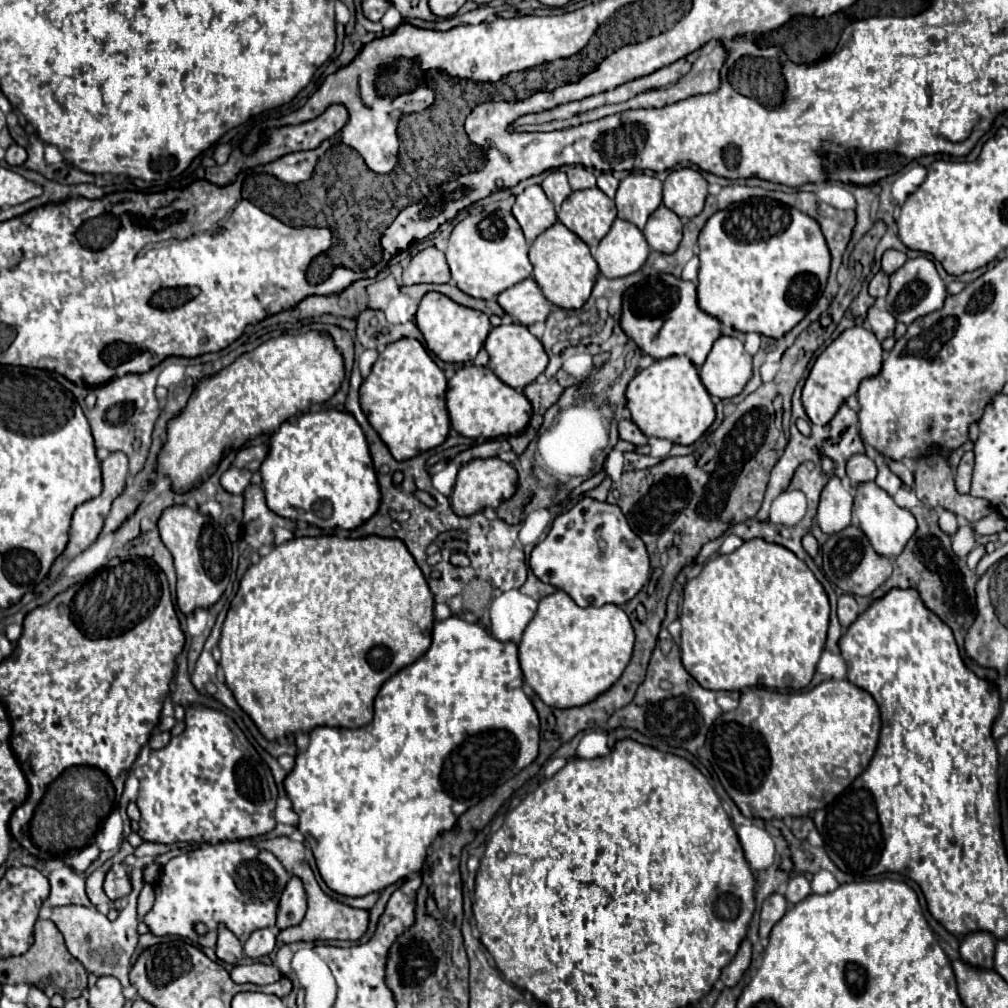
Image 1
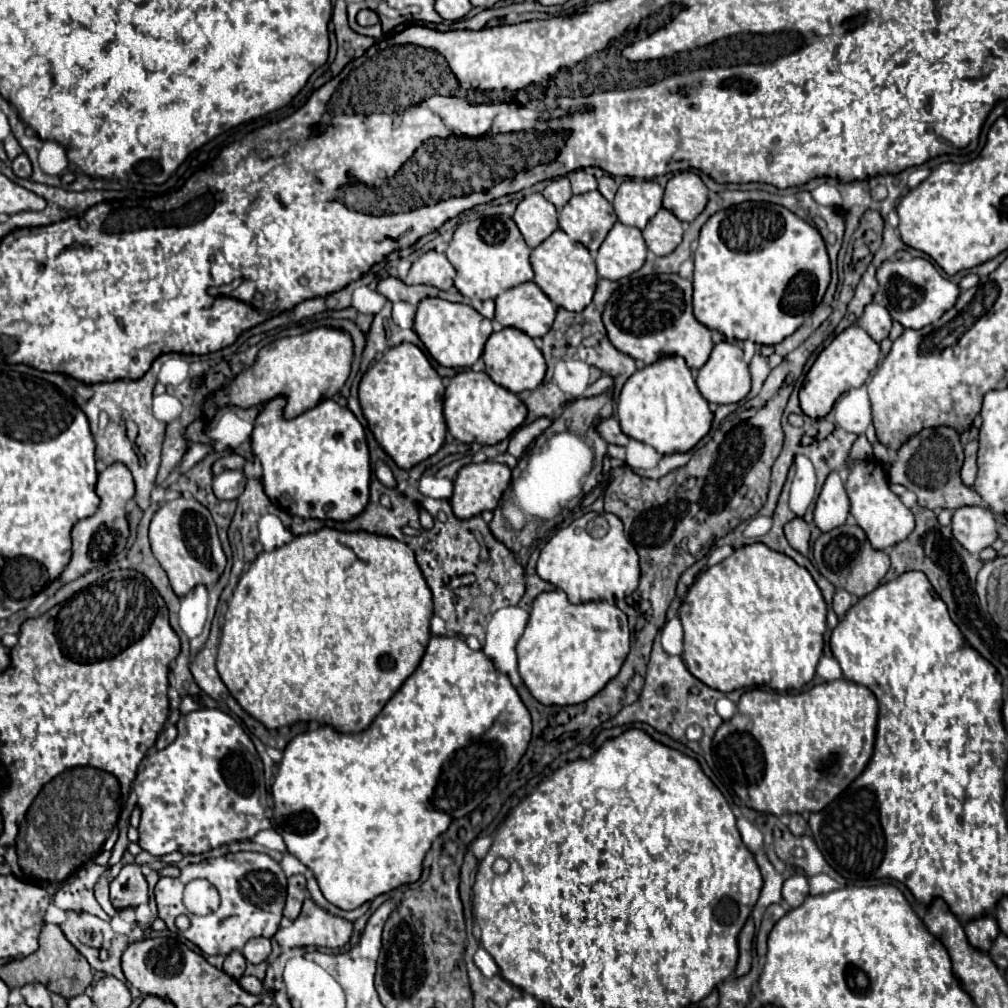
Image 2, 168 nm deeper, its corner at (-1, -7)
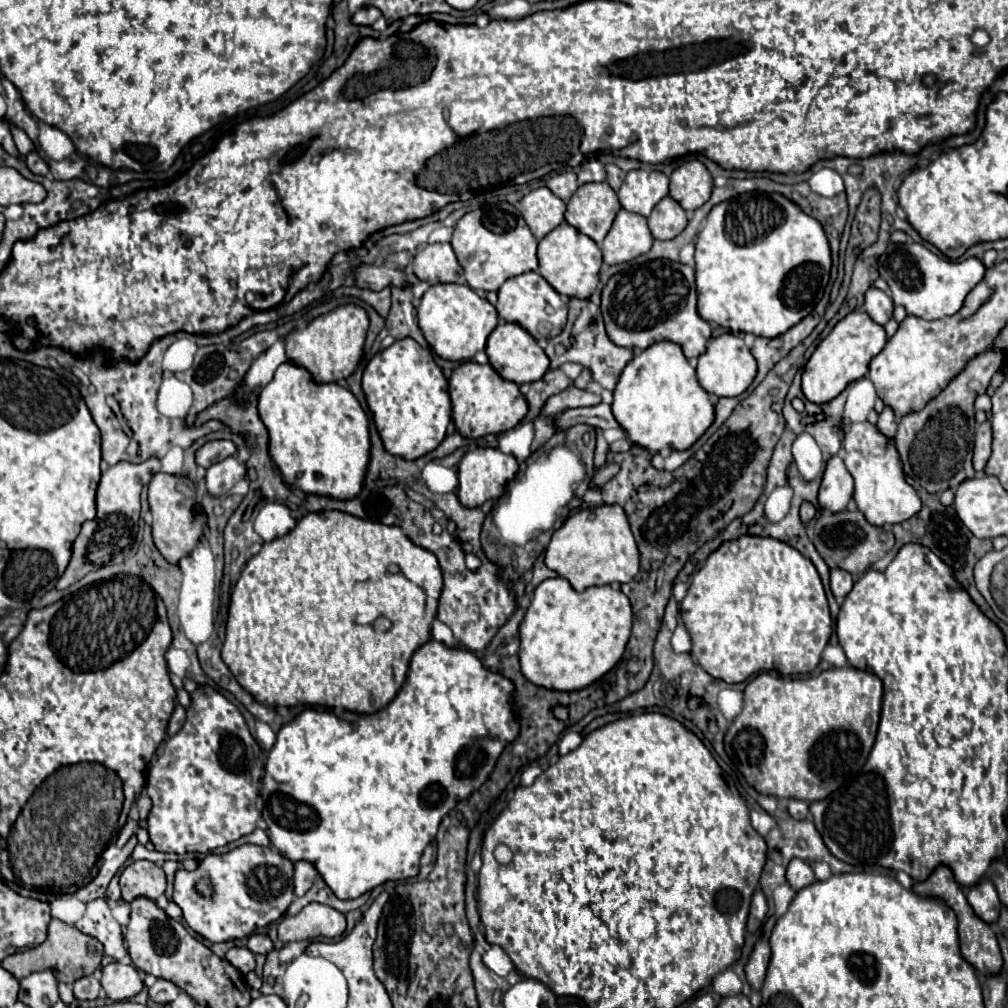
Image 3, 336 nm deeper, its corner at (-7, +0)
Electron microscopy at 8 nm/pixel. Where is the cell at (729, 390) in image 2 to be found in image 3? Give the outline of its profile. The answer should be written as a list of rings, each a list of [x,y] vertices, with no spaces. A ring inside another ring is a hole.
[[[727,332],[710,340],[706,352],[698,358],[698,382],[708,394],[716,396],[740,396],[756,376],[756,360],[746,348],[741,336]]]

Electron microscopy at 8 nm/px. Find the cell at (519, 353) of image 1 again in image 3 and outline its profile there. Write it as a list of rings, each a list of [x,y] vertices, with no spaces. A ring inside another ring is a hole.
[[[498,324],[494,328],[494,332],[488,336],[486,342],[486,354],[490,358],[490,366],[504,378],[516,384],[526,384],[526,382],[536,382],[540,380],[550,366],[548,356],[544,354],[544,350],[538,346],[538,342],[528,334],[528,330],[524,330],[518,324]]]

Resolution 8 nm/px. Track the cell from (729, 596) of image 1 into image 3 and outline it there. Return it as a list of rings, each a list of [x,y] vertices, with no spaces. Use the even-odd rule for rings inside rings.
[[[740,536],[724,542],[692,576],[680,612],[684,626],[692,636],[692,658],[710,676],[724,680],[726,684],[744,682],[758,672],[778,672],[782,676],[812,672],[832,634],[828,600],[816,568],[796,548],[776,538]]]

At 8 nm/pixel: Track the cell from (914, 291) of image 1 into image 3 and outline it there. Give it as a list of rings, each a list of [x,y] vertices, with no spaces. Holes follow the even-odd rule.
[[[912,240],[906,244],[890,242],[886,252],[880,256],[880,276],[888,282],[894,304],[904,306],[910,316],[924,320],[938,320],[956,314],[962,308],[966,294],[982,280],[984,272],[986,268],[978,258],[952,262]]]

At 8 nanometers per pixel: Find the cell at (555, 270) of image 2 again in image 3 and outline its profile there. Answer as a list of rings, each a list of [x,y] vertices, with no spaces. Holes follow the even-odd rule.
[[[566,222],[560,224],[558,228],[554,228],[550,234],[546,234],[538,242],[538,260],[540,260],[538,272],[562,296],[584,300],[584,298],[592,296],[592,290],[596,290],[598,272],[600,272],[600,266],[602,266],[602,252],[592,238],[578,232],[570,224],[566,224]]]

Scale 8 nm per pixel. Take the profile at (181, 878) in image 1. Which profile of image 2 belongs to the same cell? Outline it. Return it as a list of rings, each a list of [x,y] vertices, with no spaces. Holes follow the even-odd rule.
[[[238,851],[228,853],[218,859],[206,859],[194,865],[186,865],[180,877],[160,877],[156,889],[156,903],[158,903],[158,917],[166,921],[168,929],[180,933],[174,925],[178,915],[186,915],[190,919],[190,927],[182,931],[182,935],[198,945],[206,955],[228,955],[230,951],[242,951],[248,939],[252,937],[272,937],[282,919],[282,909],[286,905],[286,875],[282,867],[264,853],[254,851]],[[194,879],[208,879],[220,893],[220,909],[206,917],[198,917],[186,911],[182,903],[182,893],[186,883]]]

